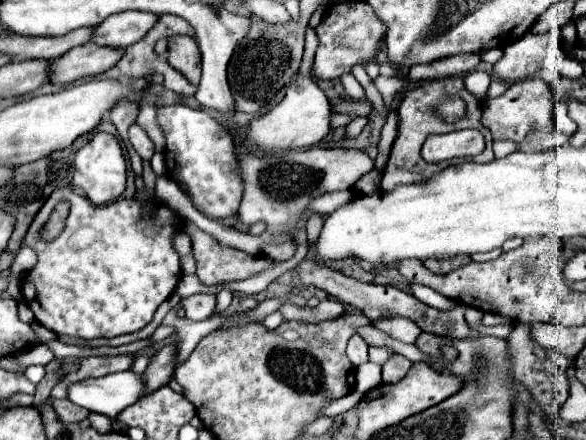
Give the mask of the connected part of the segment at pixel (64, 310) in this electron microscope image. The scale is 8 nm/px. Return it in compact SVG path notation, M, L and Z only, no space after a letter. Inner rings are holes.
M69 188L55 190L47 204L43 204L39 214L35 216L25 236L25 244L31 246L39 256L37 266L27 272L21 284L23 298L31 306L35 320L45 328L51 328L55 334L79 336L87 340L115 338L119 334L129 334L145 328L151 322L157 306L165 302L179 284L181 266L171 240L177 234L181 222L183 218L161 202L155 202L153 210L145 212L139 200L117 200L97 206L85 196L71 192ZM63 200L71 204L65 228L55 240L47 242L41 238L41 228L47 224L55 206Z

